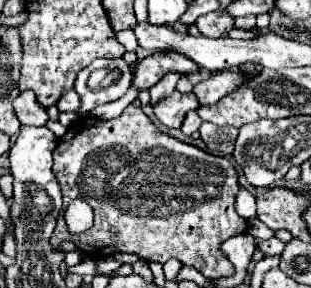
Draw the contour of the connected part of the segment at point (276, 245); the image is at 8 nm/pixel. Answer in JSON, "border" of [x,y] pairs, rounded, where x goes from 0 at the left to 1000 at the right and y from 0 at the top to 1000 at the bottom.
{"border":[[[875,823],[875,830],[862,830],[862,837],[836,837],[836,844],[830,844],[830,865],[849,878],[849,892],[868,892],[868,885],[907,878],[907,872],[913,872],[913,844],[907,844],[900,830]]]}

